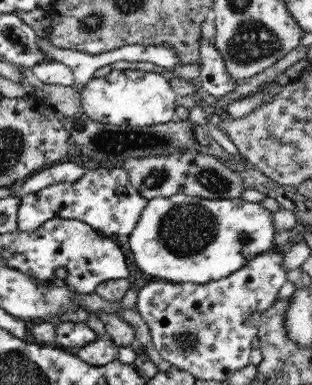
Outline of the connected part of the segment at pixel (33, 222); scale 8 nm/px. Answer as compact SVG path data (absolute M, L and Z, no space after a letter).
M98 167L87 170L77 182L50 184L37 192L29 192L19 203L17 228L33 232L51 219L77 219L89 224L103 236L129 236L135 228L147 199L131 184L121 167Z

